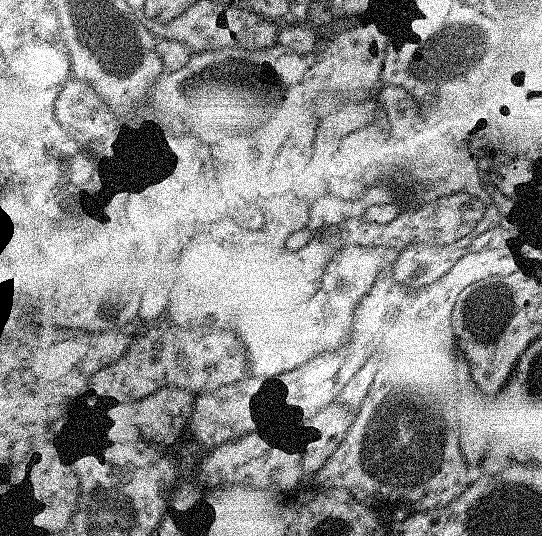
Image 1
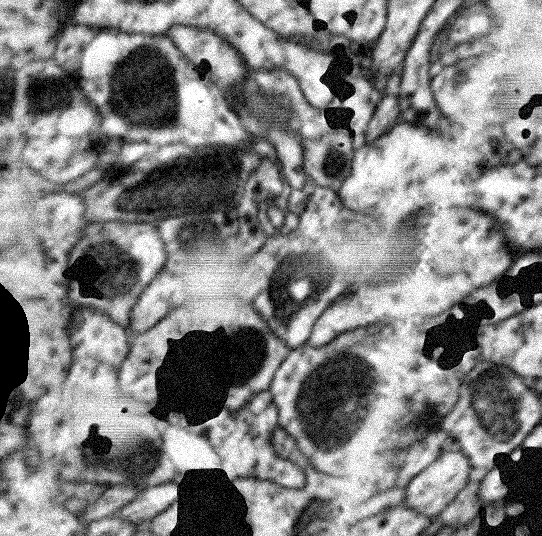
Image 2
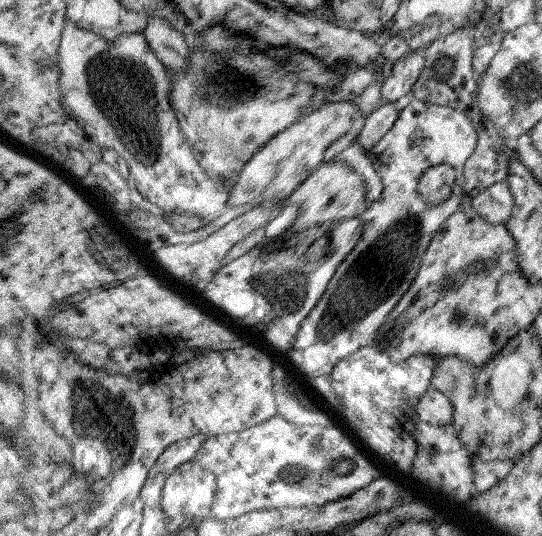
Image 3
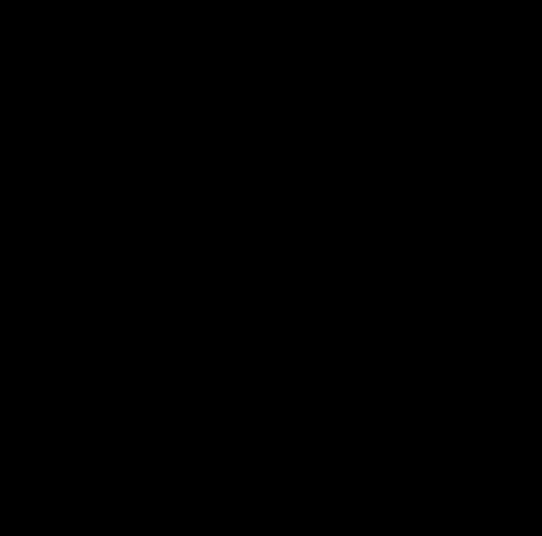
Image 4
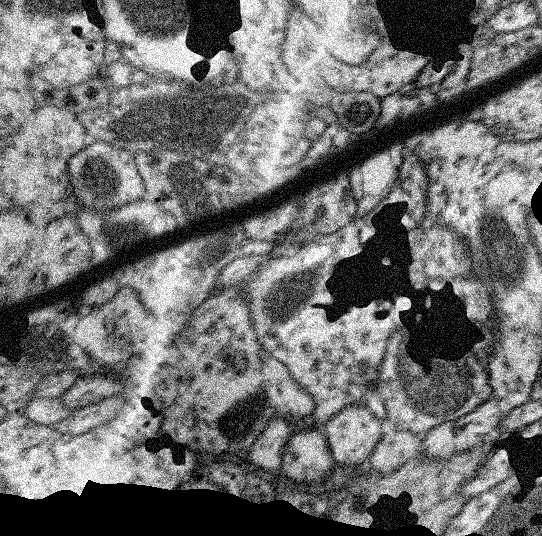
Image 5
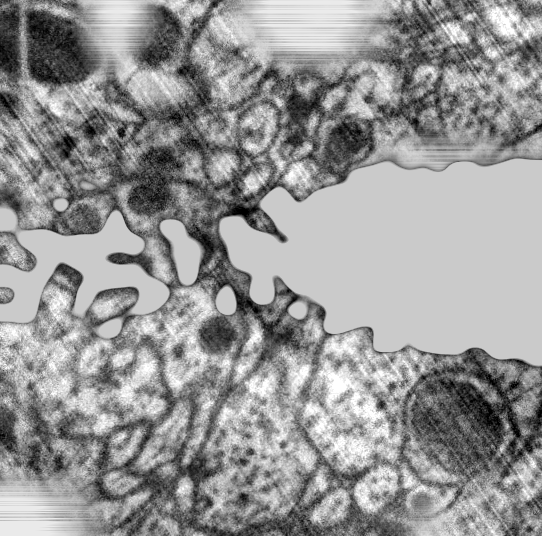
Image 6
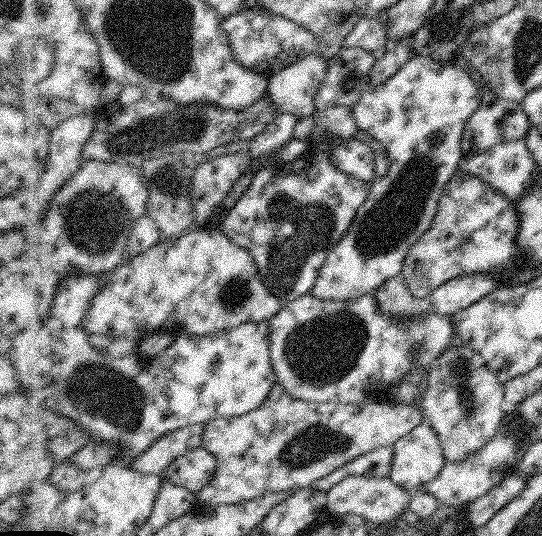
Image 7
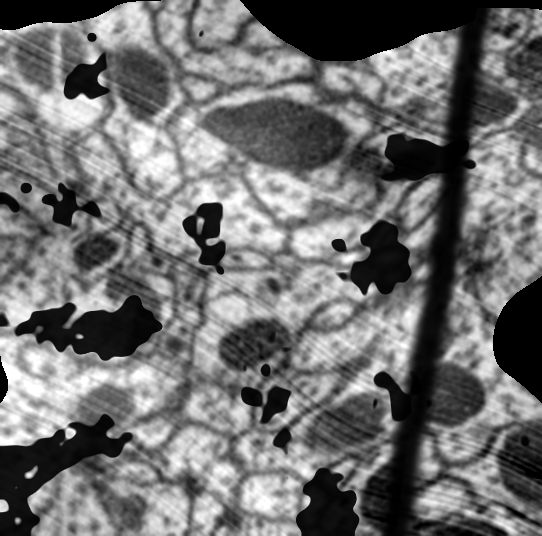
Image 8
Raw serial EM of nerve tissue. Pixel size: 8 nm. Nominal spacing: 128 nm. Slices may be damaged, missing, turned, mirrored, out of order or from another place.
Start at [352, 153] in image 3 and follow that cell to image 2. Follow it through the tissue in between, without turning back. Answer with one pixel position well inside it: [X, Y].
[296, 276]

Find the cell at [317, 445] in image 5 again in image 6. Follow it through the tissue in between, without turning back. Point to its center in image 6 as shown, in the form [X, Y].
[334, 507]

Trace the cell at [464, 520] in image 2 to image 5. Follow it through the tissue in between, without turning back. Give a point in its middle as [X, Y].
[397, 448]

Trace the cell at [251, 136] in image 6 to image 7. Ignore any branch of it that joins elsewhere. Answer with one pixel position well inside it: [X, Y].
[170, 177]

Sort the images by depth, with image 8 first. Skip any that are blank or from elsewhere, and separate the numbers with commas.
8, 1, 3, 7, 2, 5, 6

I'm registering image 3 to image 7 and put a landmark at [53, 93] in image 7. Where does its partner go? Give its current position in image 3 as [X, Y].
[49, 135]

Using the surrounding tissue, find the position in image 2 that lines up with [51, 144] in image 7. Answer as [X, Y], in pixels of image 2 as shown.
[41, 212]

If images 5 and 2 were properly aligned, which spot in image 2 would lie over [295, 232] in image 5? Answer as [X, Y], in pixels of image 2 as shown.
[319, 329]

